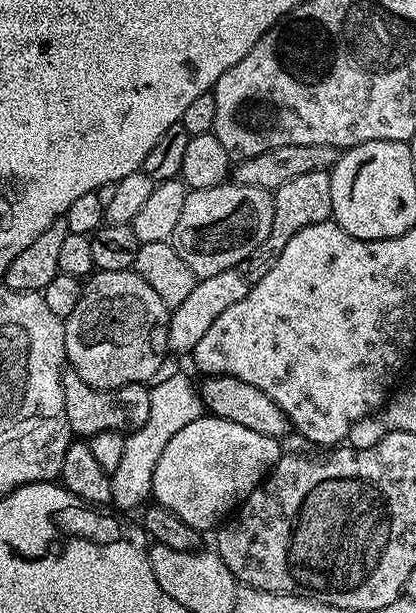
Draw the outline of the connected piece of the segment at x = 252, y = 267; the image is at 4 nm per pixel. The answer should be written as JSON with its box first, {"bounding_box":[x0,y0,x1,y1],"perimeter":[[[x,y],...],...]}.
{"bounding_box":[237,170,332,284],"perimeter":[[[326,170],[309,172],[302,176],[297,176],[294,180],[289,180],[289,184],[281,184],[272,194],[273,200],[273,228],[269,228],[269,236],[241,260],[237,269],[248,284],[253,284],[261,280],[271,269],[273,264],[277,264],[277,256],[285,252],[285,244],[301,232],[301,228],[309,228],[313,224],[321,224],[332,217],[331,213],[331,175]]]}

